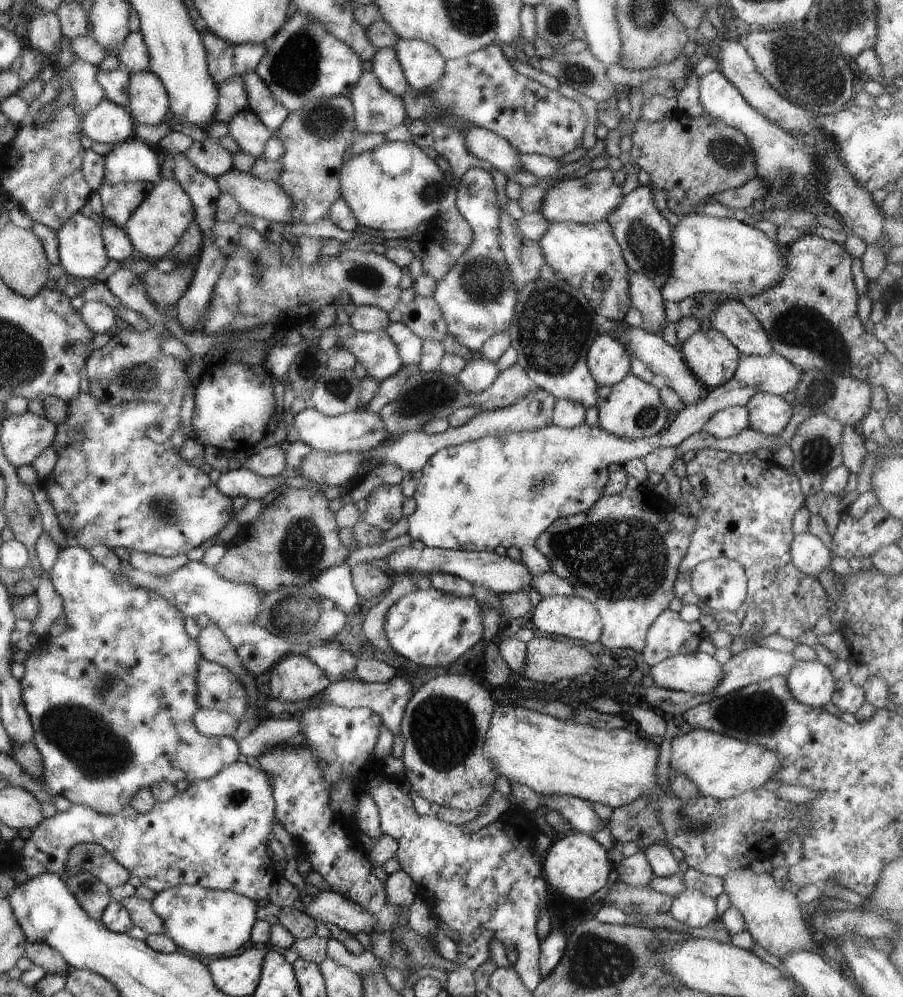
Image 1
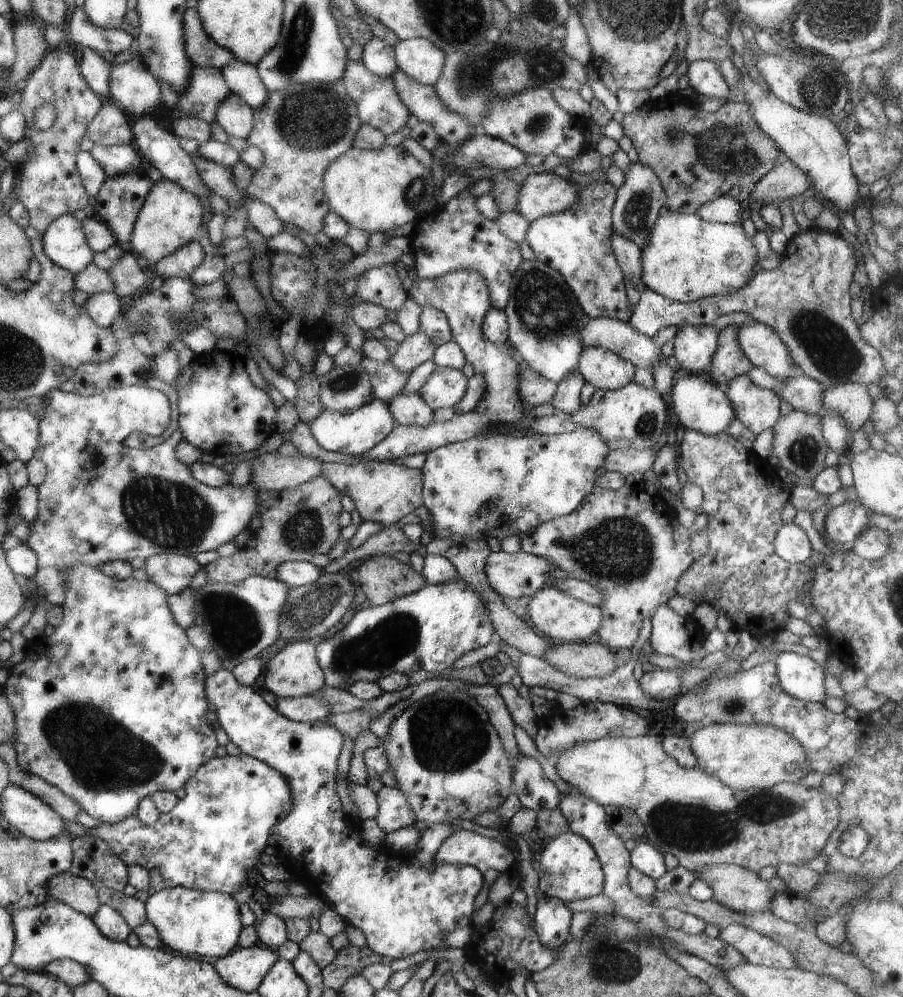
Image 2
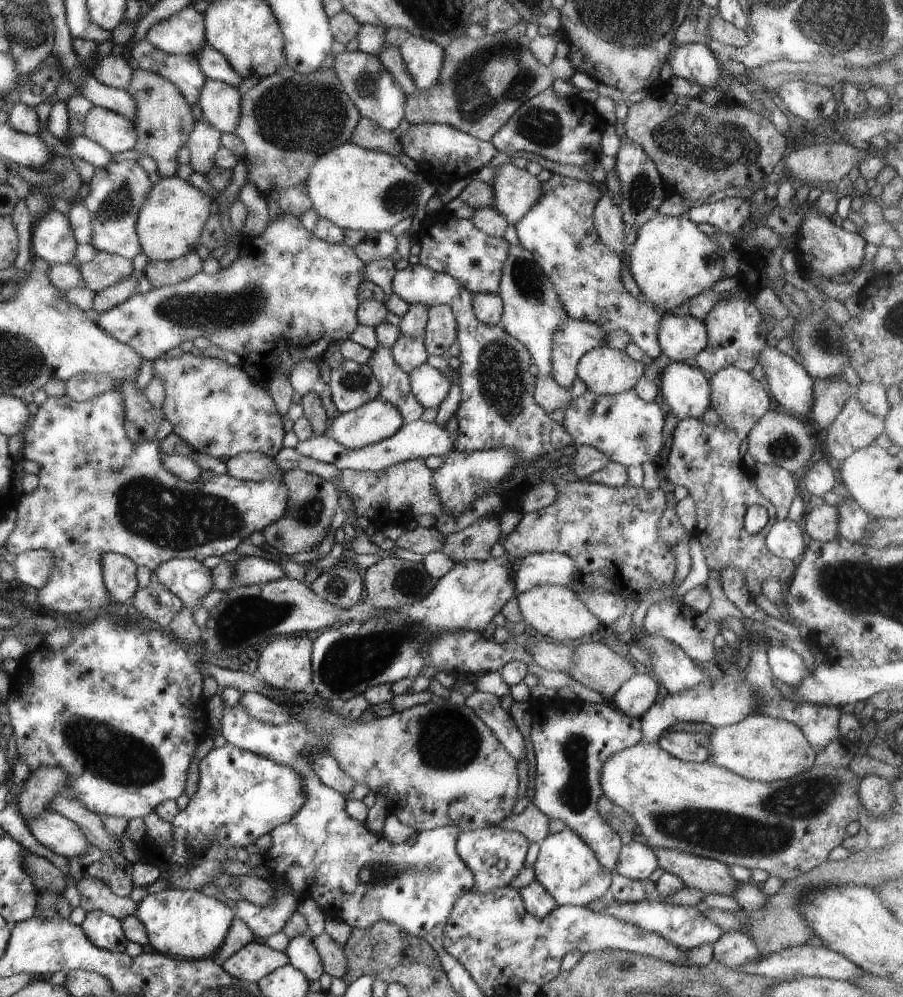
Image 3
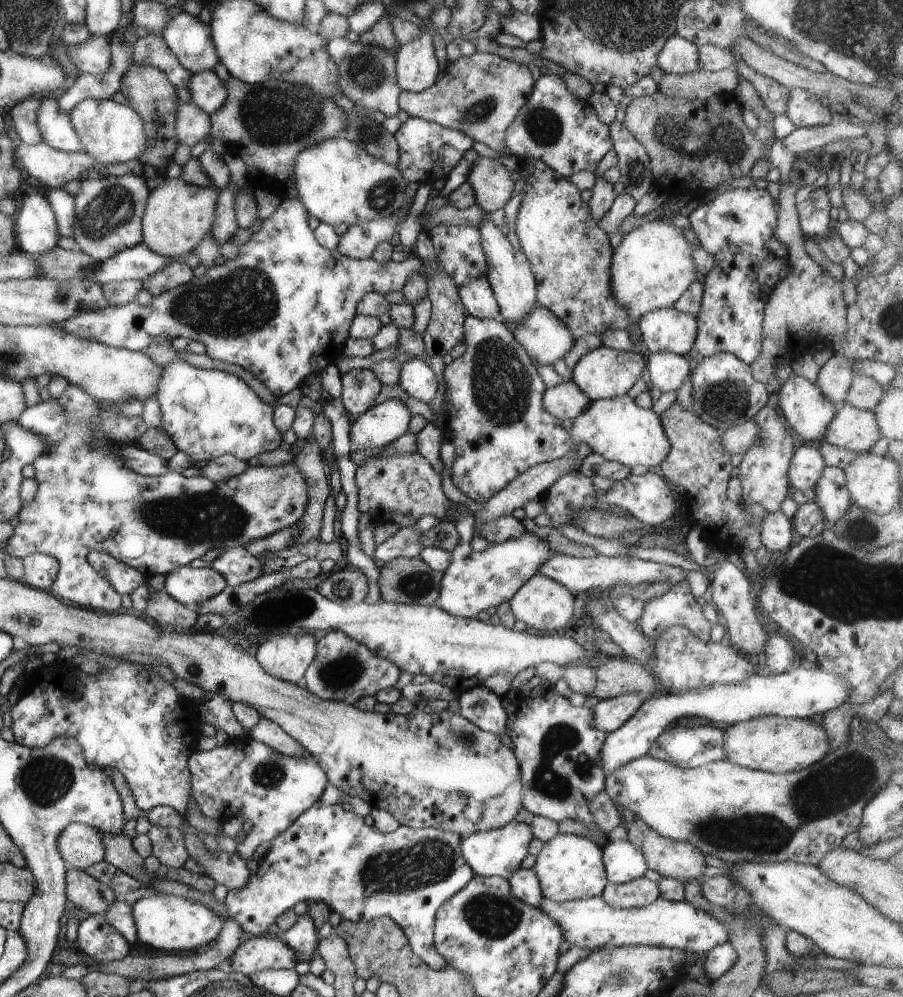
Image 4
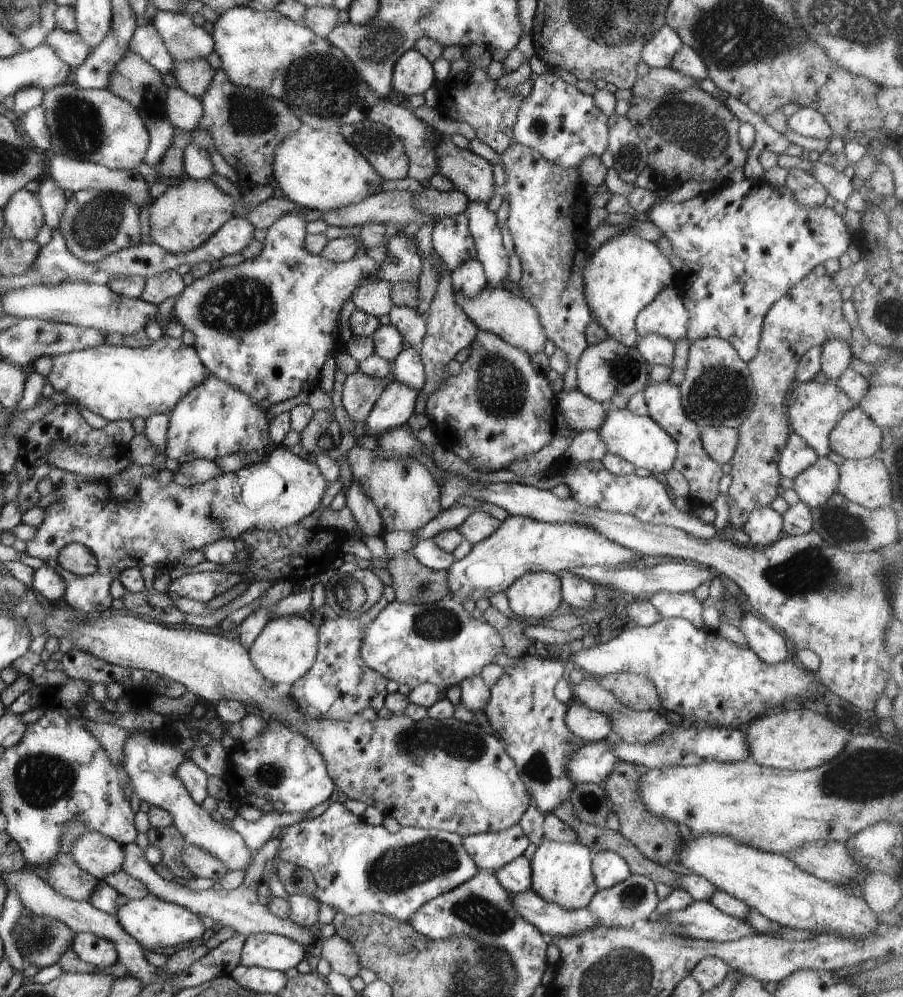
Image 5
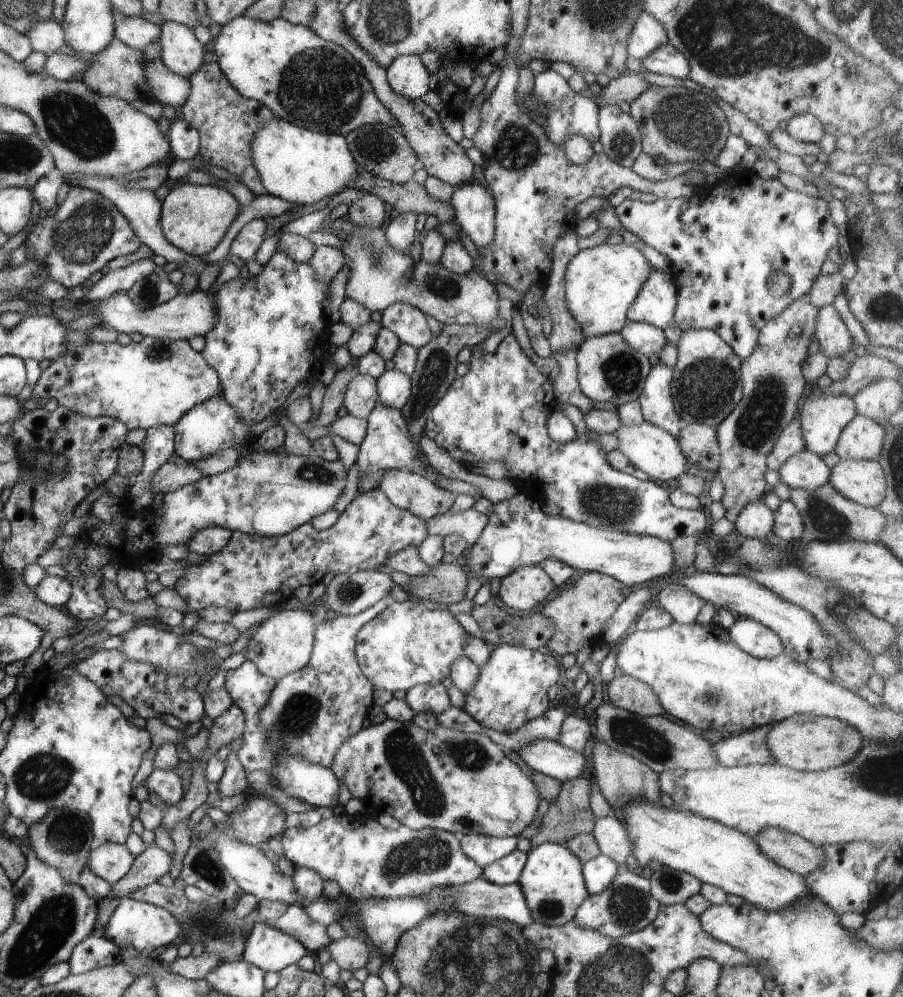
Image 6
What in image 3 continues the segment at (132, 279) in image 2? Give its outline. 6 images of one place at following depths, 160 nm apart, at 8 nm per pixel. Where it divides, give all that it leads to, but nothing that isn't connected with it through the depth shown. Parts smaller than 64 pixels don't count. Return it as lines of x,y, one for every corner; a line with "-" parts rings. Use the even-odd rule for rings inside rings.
98,251
90,262
79,263
76,259
76,268
82,274
84,286
95,294
114,286
116,282
134,276
132,260

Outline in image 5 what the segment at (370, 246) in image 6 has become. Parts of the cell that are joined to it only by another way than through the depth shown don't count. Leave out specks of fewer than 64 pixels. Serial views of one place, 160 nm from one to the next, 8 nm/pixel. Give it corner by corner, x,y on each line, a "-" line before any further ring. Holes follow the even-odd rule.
374,278
373,281
364,282
356,288
350,300
354,302
359,311
380,317
392,310
393,303
390,294
393,286
394,283
390,280
-
488,284
473,297
455,292
454,300
458,308
468,315
480,331
491,332
508,344
523,348
531,356
544,350
544,344
548,340
544,327
541,325
538,312
524,297
520,298
510,290
505,290
503,287
491,287

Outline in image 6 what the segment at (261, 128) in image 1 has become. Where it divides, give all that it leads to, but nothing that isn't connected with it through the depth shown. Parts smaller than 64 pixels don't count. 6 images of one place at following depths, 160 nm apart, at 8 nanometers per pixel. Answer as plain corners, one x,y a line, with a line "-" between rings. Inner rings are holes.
163,20
159,23
161,35
160,41
160,59
172,71
182,76
188,77
204,62
204,52
208,50
209,46
201,44
194,35
194,30
188,28
186,25

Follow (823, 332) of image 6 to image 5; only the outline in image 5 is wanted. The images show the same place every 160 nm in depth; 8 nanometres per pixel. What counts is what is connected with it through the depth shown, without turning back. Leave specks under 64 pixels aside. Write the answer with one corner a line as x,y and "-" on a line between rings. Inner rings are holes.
843,334
821,344
821,371
828,377
828,382
837,382
837,378
850,366
853,357
850,348

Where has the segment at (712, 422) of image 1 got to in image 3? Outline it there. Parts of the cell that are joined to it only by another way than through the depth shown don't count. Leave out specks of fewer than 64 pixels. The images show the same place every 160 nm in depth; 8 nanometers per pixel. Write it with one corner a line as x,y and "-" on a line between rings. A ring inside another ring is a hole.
671,362
660,376
662,399
678,420
699,418
712,408
708,376
693,363

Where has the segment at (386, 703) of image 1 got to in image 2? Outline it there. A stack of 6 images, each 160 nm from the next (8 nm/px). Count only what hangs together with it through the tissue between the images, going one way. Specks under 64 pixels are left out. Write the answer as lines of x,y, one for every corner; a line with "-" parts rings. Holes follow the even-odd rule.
317,694
301,697
275,698
274,708
286,718
296,722
310,722
330,716
329,709

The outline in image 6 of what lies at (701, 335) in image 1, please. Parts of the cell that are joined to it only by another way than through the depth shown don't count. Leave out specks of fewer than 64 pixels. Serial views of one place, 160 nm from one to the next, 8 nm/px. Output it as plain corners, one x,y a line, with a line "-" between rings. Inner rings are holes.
653,265
649,278
643,282
634,302
628,307
627,317
629,321
648,323
663,330
672,324
677,303
677,286
673,275

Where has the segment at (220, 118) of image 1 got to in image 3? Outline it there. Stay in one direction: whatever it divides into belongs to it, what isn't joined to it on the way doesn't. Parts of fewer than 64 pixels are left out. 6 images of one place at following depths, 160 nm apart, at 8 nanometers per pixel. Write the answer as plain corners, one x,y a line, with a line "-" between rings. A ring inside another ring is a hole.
145,39
138,40
130,54
138,69
170,80
190,105
198,104
207,79
193,55
168,54

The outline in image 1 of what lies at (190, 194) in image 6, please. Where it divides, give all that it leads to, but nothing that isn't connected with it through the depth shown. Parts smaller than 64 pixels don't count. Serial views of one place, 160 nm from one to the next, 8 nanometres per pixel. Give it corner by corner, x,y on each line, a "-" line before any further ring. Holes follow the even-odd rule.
176,179
159,180
152,185
145,199
132,212
123,229
136,252
144,254
148,260
158,262
166,258
194,220
192,201
178,181

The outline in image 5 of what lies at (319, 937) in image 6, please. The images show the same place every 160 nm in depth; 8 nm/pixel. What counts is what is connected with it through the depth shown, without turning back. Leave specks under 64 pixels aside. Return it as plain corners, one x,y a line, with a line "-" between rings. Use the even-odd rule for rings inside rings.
135,842
123,845
123,849
125,861
121,869
134,878
144,881
149,892
162,900
176,903
177,905
190,909
193,913
210,916
212,920
219,922
220,925
229,926
233,928
235,932
245,934
246,936
250,936
254,933
274,933
275,935
285,936
301,944
303,947
310,946
316,941
317,929
296,924
296,921
293,921
290,917
278,918
274,916
267,905
260,904
255,889
249,889
242,884
236,889
229,891
222,888
216,891
211,888
199,892
191,892
186,886
175,884
158,875
154,866
145,859
143,850

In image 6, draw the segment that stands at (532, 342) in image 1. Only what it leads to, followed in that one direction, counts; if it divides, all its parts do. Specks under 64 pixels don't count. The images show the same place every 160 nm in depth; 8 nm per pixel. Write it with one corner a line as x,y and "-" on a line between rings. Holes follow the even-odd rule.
468,181
455,186
450,204
454,209
454,218
459,228
478,248
489,247
495,240
495,202
491,192
482,183

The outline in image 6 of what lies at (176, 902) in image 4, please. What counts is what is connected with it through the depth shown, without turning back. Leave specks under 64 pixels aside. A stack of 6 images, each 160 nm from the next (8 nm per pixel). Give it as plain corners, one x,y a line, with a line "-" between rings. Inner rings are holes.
124,897
105,925
103,936
122,949
130,947
139,953
153,955
165,946
180,942
181,929
168,910

